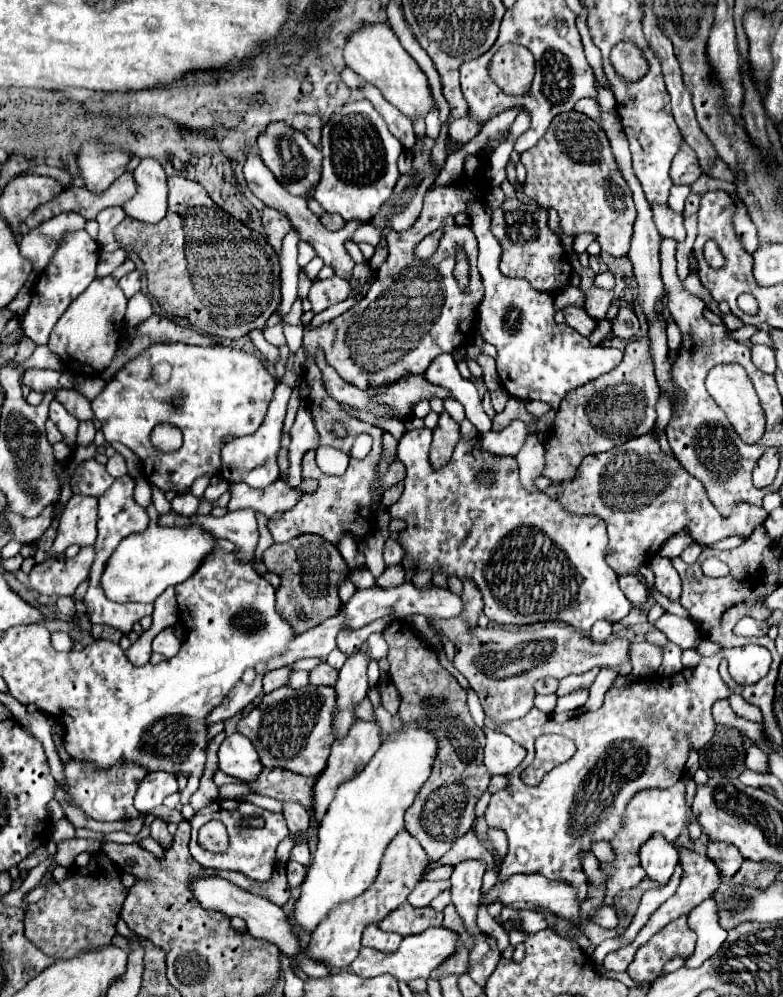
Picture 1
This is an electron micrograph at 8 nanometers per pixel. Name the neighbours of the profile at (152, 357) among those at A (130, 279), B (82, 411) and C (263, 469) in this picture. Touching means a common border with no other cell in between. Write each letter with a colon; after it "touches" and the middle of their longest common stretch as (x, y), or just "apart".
A: apart
B: touches (92, 409)
C: touches (263, 418)

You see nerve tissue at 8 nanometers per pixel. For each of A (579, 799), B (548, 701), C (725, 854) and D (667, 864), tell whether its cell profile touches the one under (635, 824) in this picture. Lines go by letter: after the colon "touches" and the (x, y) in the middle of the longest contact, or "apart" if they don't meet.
A: touches (635, 794)
B: apart
C: apart
D: touches (643, 844)

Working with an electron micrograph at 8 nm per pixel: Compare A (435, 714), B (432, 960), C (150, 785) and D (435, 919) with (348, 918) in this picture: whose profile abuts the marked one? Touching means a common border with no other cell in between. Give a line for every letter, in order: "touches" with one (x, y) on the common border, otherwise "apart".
A: touches (420, 845)
B: touches (355, 958)
C: apart
D: touches (391, 912)

